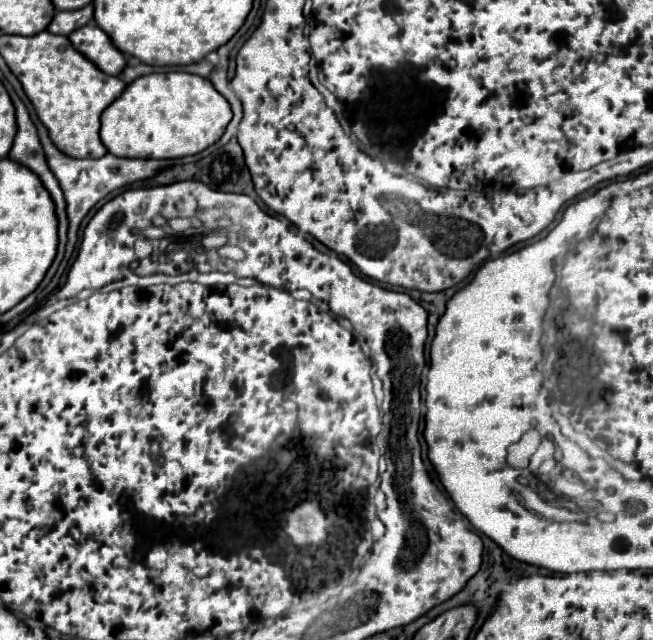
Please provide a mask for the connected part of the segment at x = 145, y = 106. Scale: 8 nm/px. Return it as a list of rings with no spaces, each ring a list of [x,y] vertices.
[[[186,72],[148,74],[128,84],[124,94],[104,110],[100,136],[116,156],[184,158],[218,142],[230,120],[230,104],[210,80]]]

